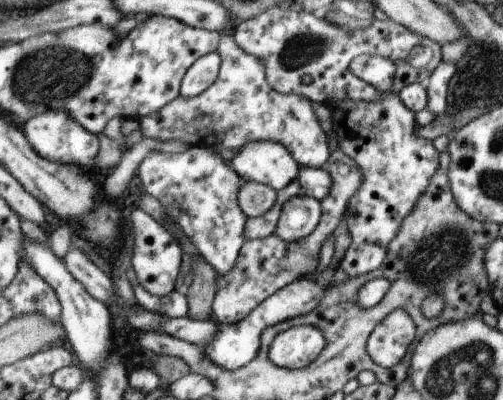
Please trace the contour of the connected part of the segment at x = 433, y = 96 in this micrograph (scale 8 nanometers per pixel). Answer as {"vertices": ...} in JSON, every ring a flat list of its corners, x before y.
{"vertices":[[442,63,433,70,426,79,424,86,427,89,427,108,431,115,442,117,447,104,447,84,454,72,453,63]]}

